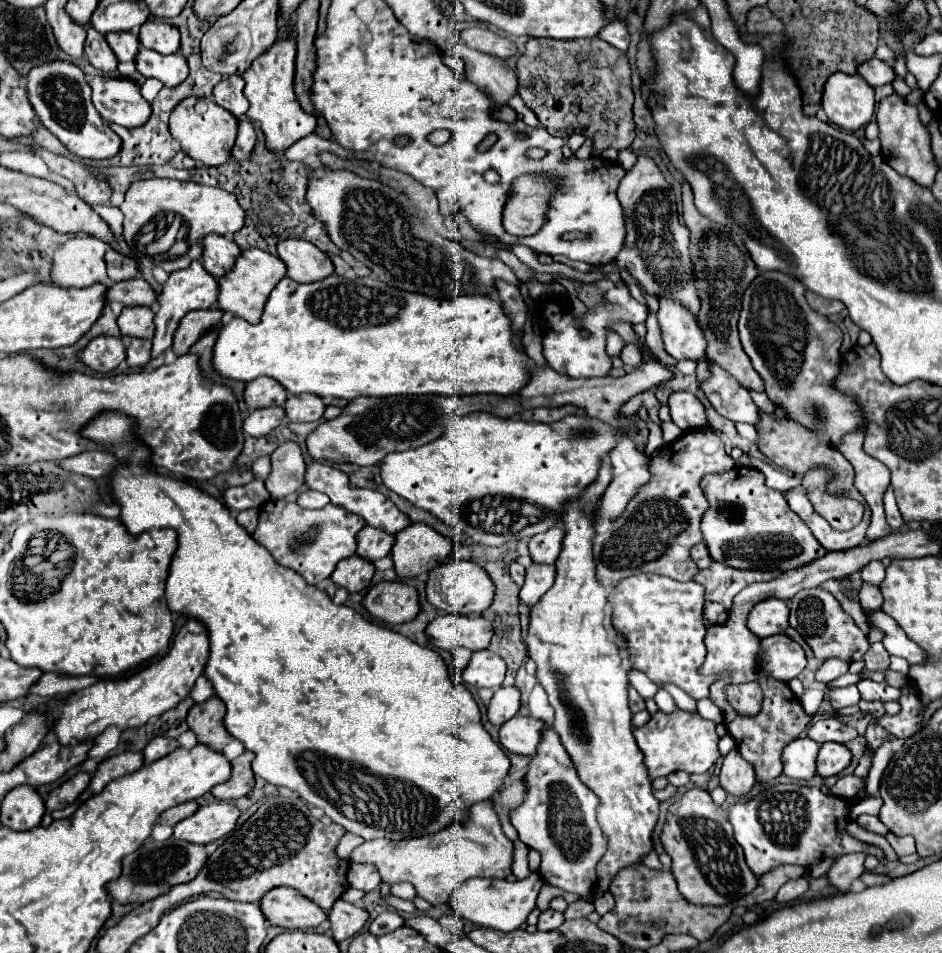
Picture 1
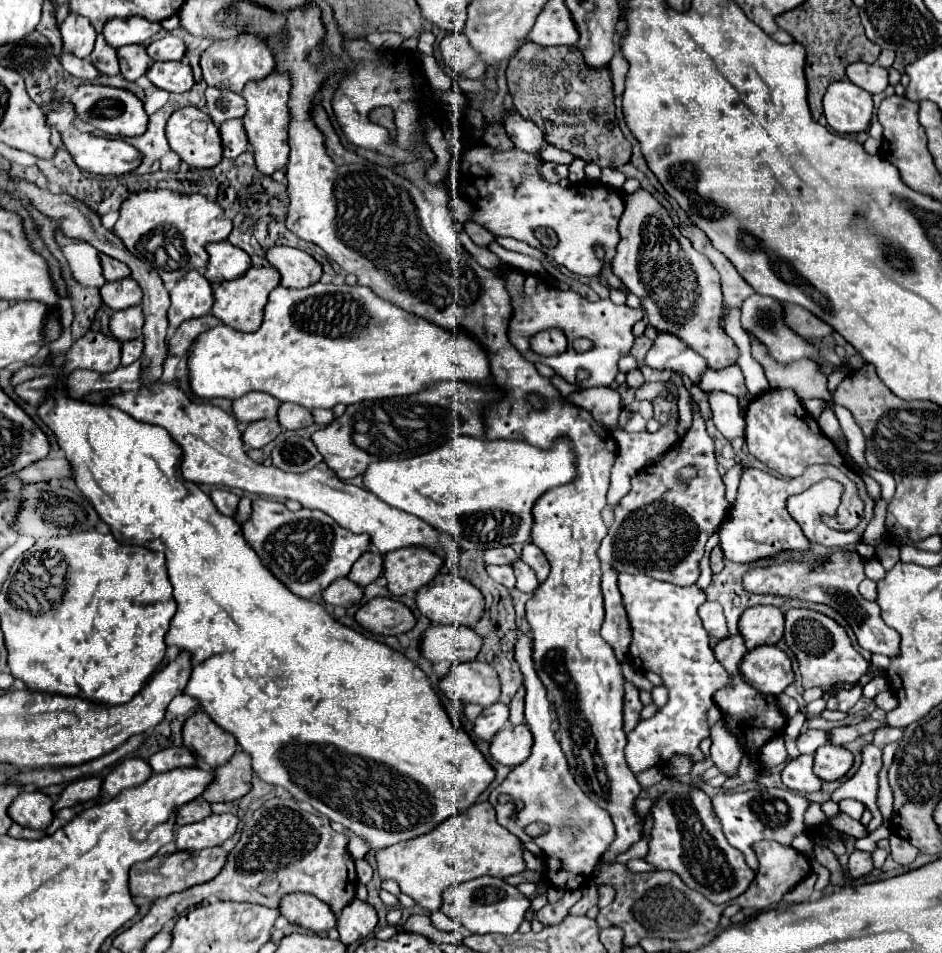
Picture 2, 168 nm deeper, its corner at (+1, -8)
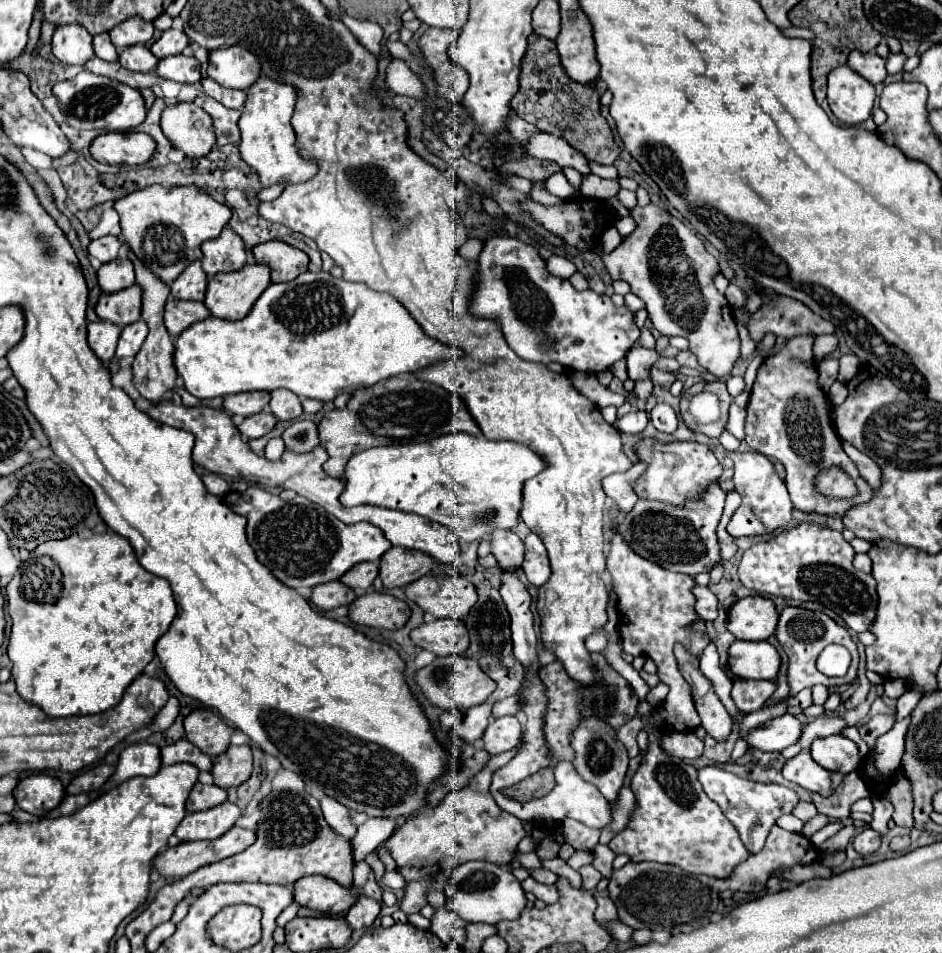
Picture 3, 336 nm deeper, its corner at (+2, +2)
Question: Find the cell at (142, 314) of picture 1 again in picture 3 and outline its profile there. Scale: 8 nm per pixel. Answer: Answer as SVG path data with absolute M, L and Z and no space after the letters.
M133 284L125 290L99 296L95 312L101 320L109 320L119 328L137 322L141 318L141 286Z

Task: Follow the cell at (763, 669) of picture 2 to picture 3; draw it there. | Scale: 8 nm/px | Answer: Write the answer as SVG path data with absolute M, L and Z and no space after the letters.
M735 640L729 648L729 668L737 678L775 680L781 658L769 642Z

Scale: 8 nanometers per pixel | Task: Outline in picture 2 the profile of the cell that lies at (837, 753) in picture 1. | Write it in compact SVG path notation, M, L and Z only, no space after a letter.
M826 744L814 756L814 774L824 782L840 780L854 764L852 754L844 746Z

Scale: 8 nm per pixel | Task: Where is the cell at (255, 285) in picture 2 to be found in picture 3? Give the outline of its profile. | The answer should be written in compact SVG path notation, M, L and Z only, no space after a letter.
M263 264L243 266L227 274L221 272L209 278L203 304L215 318L241 320L269 284L269 268Z

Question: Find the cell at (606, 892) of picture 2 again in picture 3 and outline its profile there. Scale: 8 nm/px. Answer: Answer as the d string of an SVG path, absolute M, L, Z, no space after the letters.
M597 844L593 850L591 850L591 854L593 854L593 864L597 864L599 866L599 872L603 874L603 876L611 876L611 872L613 872L613 858L615 858L615 854L605 846L605 844Z

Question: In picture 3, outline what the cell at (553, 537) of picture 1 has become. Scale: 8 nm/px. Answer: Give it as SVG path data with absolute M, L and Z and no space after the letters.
M529 534L525 538L525 562L521 564L523 572L527 574L527 580L533 586L543 586L551 576L551 566L547 558L547 550L537 534Z

